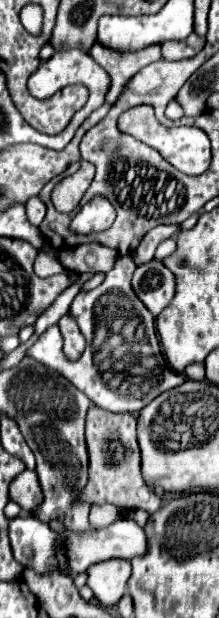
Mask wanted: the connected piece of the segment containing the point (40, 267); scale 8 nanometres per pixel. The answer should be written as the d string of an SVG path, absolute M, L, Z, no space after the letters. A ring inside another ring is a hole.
M40 250L38 256L36 256L36 262L34 262L34 272L40 276L40 278L48 278L52 274L60 274L64 268L60 268L60 262L56 260L56 254L54 252L46 252L46 250Z

